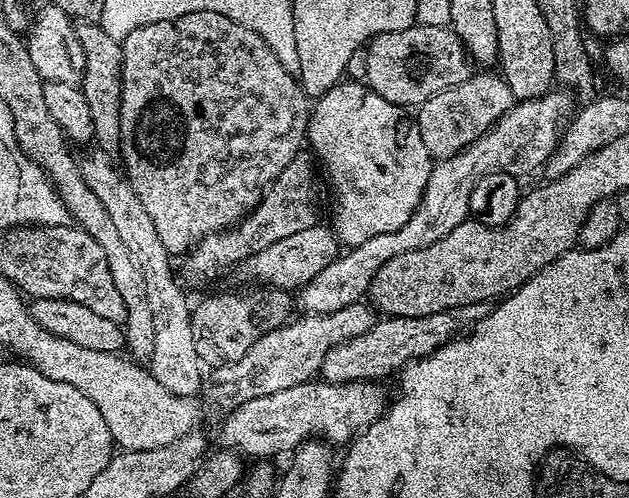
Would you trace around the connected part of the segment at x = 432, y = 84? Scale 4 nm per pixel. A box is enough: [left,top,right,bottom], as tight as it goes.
[363,24,474,108]

